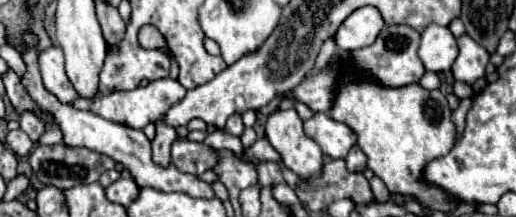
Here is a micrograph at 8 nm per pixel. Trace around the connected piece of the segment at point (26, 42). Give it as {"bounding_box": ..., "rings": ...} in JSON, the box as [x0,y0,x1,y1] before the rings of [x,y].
{"bounding_box":[20,31,214,199],"rings":[[[26,31],[22,35],[22,45],[24,45],[24,51],[20,53],[24,63],[26,63],[26,73],[22,75],[22,85],[24,85],[24,91],[32,97],[32,101],[38,105],[38,111],[46,113],[52,117],[52,121],[60,127],[62,135],[64,135],[64,143],[66,145],[78,145],[78,147],[88,147],[92,151],[100,151],[108,157],[112,157],[114,161],[122,163],[134,177],[134,181],[138,183],[138,187],[152,187],[156,191],[174,191],[174,193],[186,193],[190,197],[202,197],[202,199],[210,199],[214,197],[214,191],[208,183],[196,179],[196,175],[188,175],[188,173],[182,173],[178,171],[176,167],[156,167],[152,163],[152,151],[150,151],[150,141],[148,137],[144,135],[142,129],[134,129],[134,127],[128,127],[124,123],[114,123],[114,121],[108,121],[96,113],[90,113],[90,111],[80,111],[72,105],[64,105],[62,101],[58,101],[56,95],[52,95],[42,79],[40,79],[40,71],[38,71],[38,37],[32,33],[32,31]]]}

